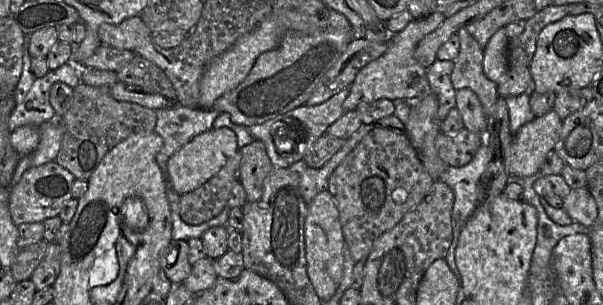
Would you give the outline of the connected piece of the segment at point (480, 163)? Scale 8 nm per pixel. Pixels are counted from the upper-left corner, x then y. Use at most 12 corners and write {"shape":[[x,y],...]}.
{"shape":[[482,144],[468,164],[438,179],[454,193],[453,239],[444,260],[457,277],[461,229],[480,205],[480,177],[490,161]]}

